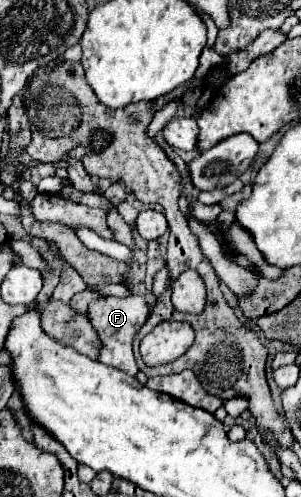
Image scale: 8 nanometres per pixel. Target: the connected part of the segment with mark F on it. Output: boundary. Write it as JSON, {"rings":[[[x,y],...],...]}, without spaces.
{"rings":[[[130,294],[126,298],[114,298],[114,296],[98,298],[96,302],[90,302],[86,316],[92,322],[94,330],[98,332],[98,338],[102,342],[102,350],[98,354],[98,360],[114,366],[118,370],[124,370],[130,376],[136,376],[134,356],[132,356],[132,340],[134,340],[134,334],[140,330],[140,326],[150,316],[150,306],[148,306],[146,298],[136,296],[136,294]]]}

